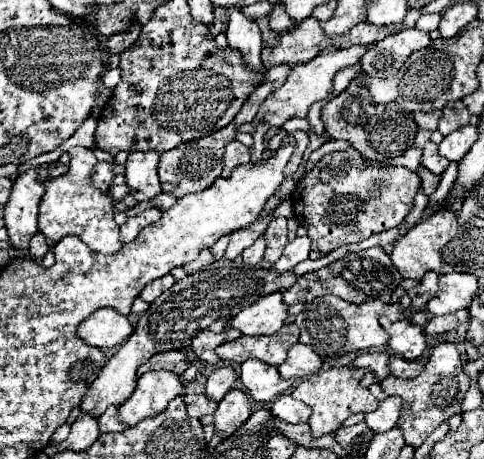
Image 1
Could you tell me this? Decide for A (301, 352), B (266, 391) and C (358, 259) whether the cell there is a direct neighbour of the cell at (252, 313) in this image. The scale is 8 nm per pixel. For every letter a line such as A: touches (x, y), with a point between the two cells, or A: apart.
A: apart
B: apart
C: touches (283, 299)

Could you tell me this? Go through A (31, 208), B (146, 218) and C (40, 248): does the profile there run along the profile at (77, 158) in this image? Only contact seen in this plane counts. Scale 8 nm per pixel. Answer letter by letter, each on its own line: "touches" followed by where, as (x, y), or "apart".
A: touches (43, 194)
B: touches (119, 236)
C: touches (45, 237)

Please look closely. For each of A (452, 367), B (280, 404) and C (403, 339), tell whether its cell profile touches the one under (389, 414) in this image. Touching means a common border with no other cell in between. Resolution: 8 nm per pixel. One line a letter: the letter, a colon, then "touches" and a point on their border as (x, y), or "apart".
A: touches (400, 408)
B: apart
C: apart

